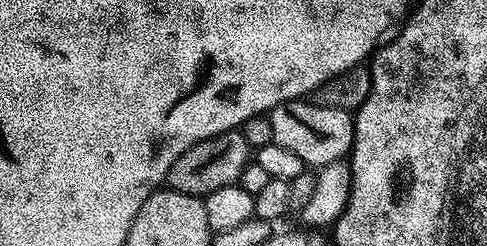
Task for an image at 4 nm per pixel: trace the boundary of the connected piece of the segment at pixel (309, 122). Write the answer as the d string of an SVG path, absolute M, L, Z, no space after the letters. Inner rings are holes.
M301 98L274 106L267 117L270 127L274 129L272 142L298 154L305 166L332 164L336 160L344 160L352 151L354 116L351 112L330 110Z

